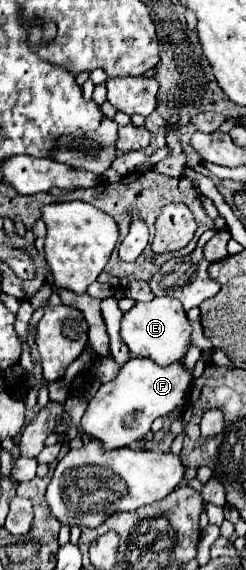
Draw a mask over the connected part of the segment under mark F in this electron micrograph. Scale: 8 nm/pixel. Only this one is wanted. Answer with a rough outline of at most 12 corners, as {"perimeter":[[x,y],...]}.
{"perimeter":[[128,360],[100,386],[82,430],[102,450],[142,440],[182,406],[182,362]]}

